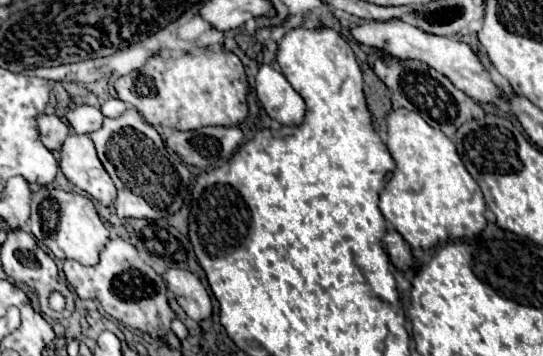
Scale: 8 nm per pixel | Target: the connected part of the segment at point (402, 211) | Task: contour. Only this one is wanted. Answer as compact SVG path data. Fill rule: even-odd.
M396 108L386 116L386 148L390 156L396 162L396 168L392 172L392 178L388 180L386 188L380 194L380 210L384 218L402 234L402 238L412 246L412 248L422 248L428 250L440 242L448 242L454 238L464 238L464 236L474 236L484 230L486 220L482 216L486 204L484 196L480 192L480 186L476 180L468 174L464 168L456 146L444 136L444 132L428 126L420 114Z

